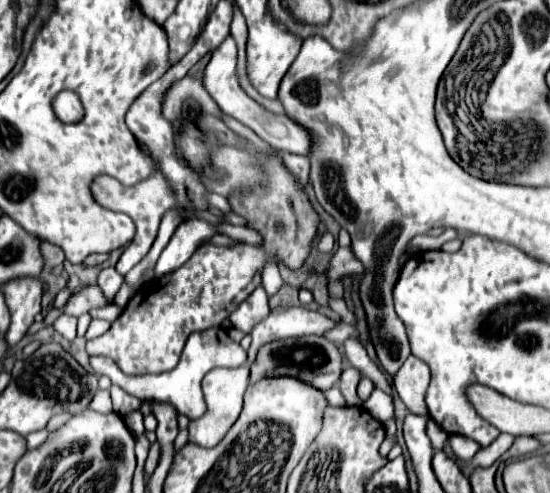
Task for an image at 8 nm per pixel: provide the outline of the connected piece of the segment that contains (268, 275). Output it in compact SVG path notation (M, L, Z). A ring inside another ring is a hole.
M274 262L266 264L266 268L262 272L262 286L264 286L264 290L270 298L280 290L282 278L280 278L280 272L278 272L278 264L274 264Z

